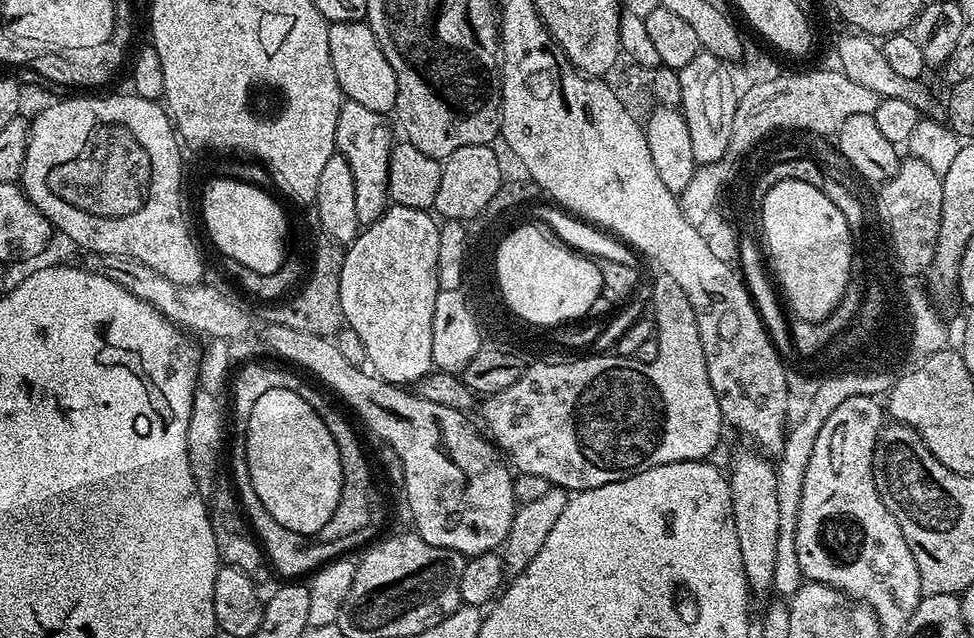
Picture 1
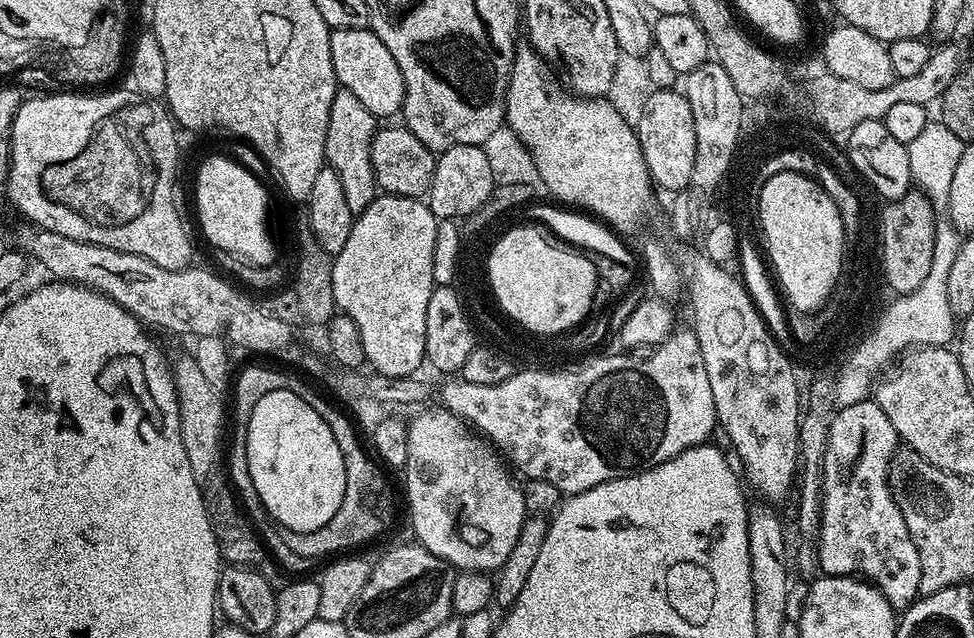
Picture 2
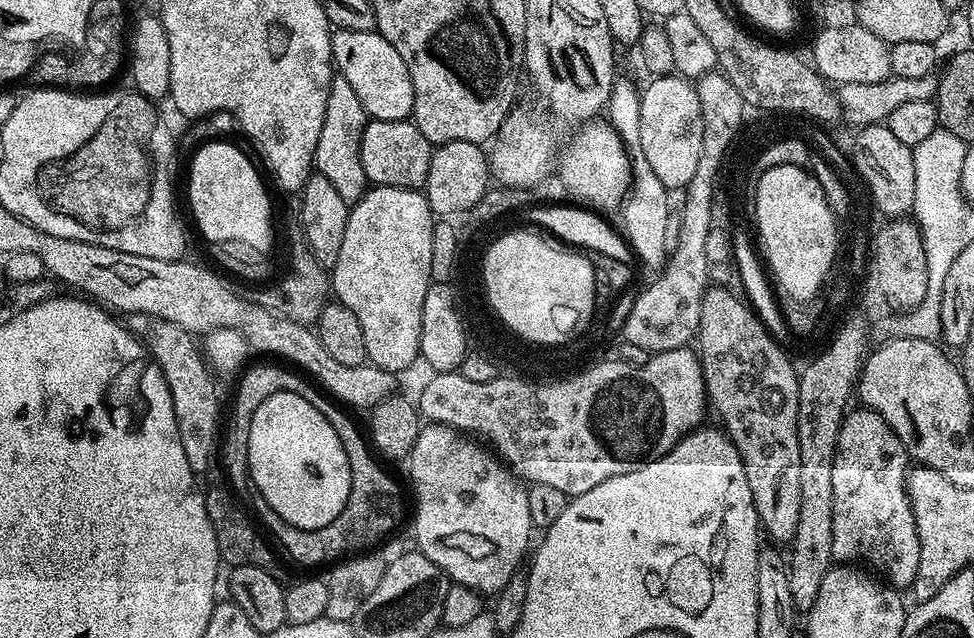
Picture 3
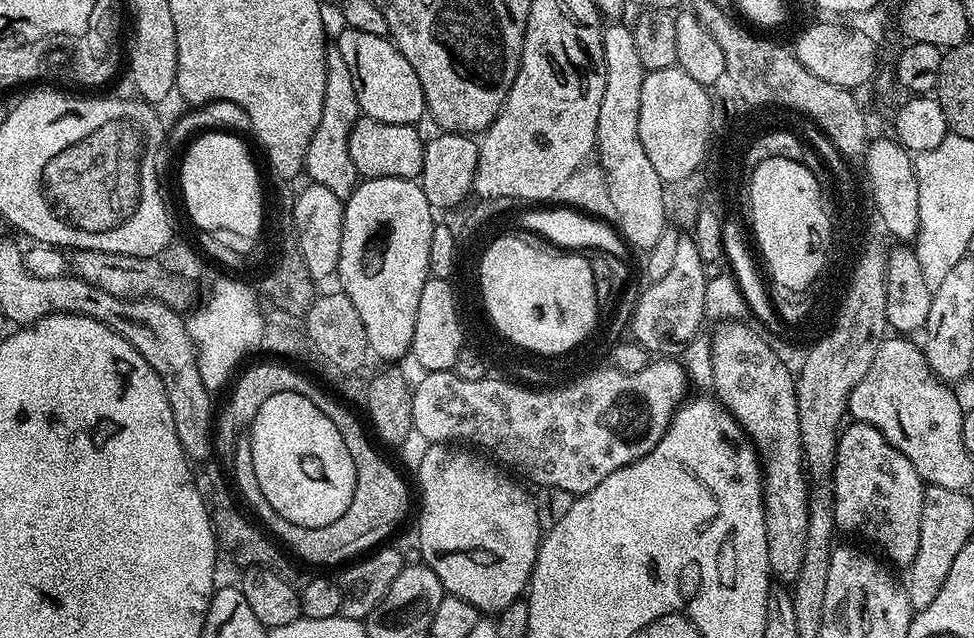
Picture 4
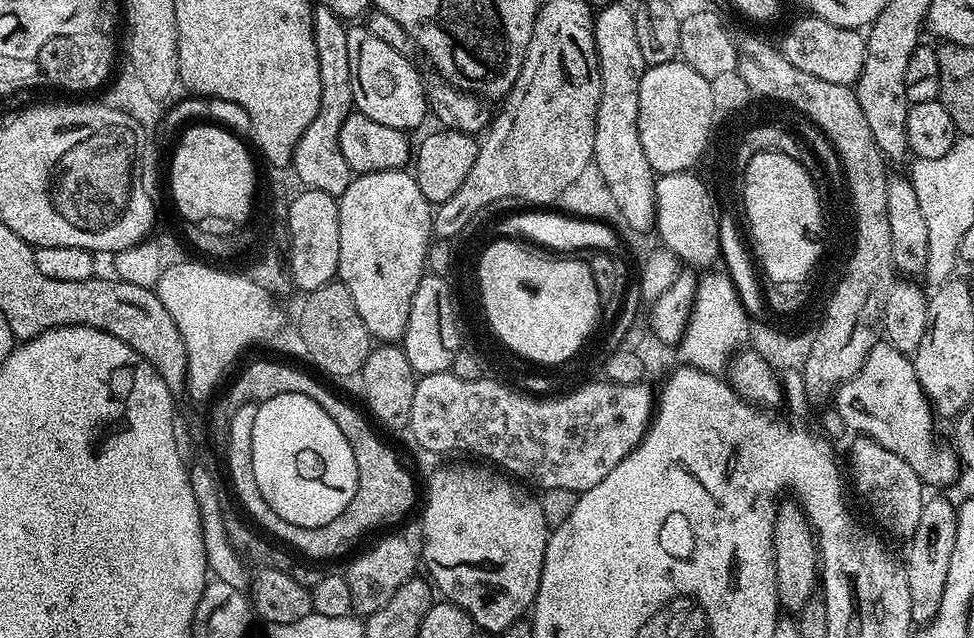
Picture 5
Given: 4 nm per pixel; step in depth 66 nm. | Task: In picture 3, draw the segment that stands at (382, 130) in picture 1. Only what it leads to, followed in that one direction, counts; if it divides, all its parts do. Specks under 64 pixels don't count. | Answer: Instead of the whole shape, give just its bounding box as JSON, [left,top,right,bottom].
[314,75,369,206]

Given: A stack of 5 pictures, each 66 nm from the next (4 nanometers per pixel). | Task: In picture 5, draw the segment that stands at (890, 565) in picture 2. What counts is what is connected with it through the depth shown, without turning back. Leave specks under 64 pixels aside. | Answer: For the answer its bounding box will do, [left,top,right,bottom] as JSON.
[848,436,926,537]

